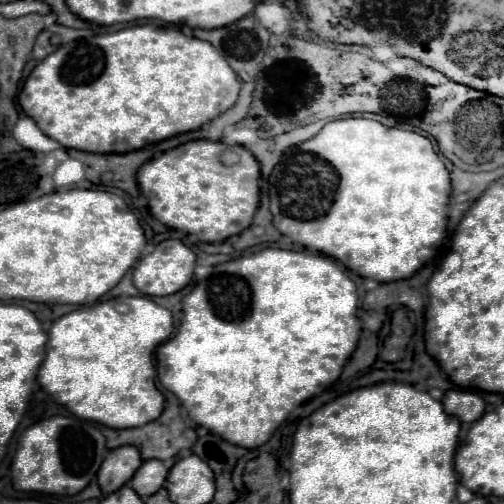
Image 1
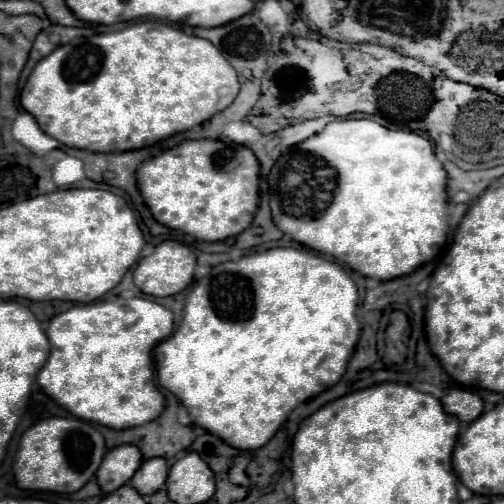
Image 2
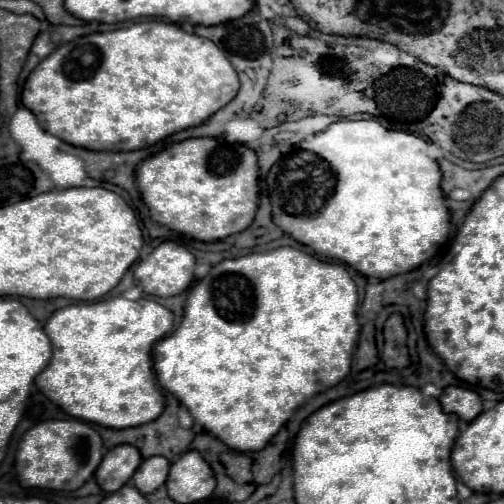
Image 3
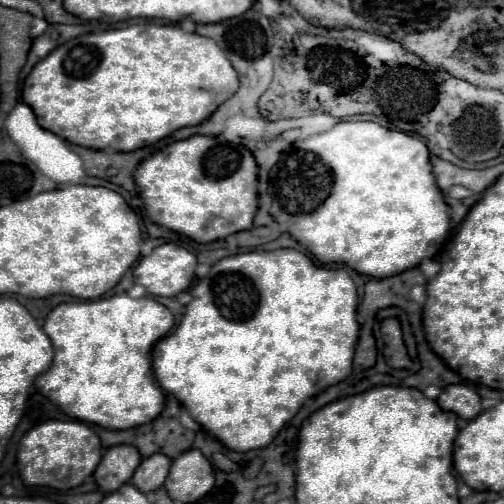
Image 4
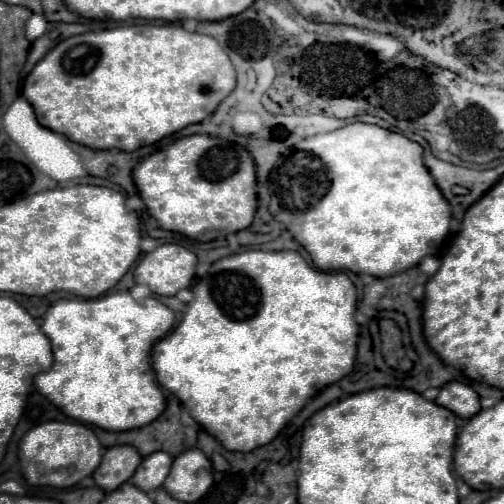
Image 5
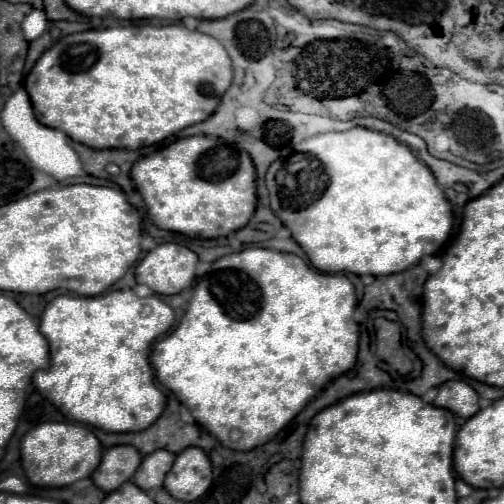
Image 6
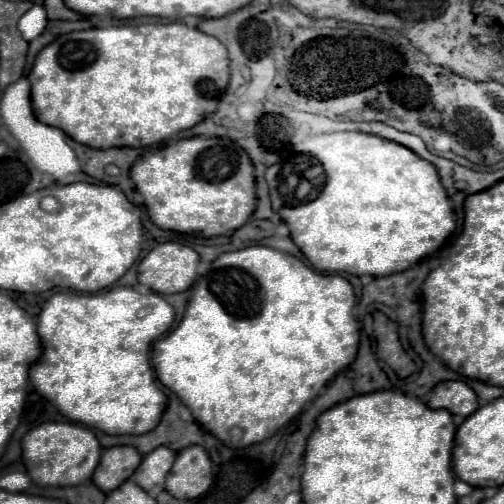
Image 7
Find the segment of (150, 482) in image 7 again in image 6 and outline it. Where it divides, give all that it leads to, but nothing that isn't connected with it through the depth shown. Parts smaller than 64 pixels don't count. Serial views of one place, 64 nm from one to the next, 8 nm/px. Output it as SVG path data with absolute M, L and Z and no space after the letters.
M156 450L156 452L144 456L144 460L142 460L140 468L136 470L132 482L136 486L140 486L142 490L152 490L152 488L162 486L164 476L168 474L168 470L174 464L174 458L176 456L168 450Z

